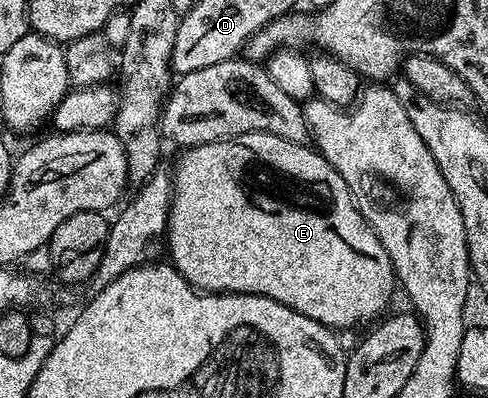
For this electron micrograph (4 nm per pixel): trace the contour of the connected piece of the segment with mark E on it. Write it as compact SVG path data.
M248 132L228 140L216 140L210 144L186 148L180 154L182 156L177 160L177 169L172 169L171 172L173 201L169 207L167 252L169 248L168 259L188 284L206 294L243 292L246 296L266 296L334 330L353 328L364 320L376 321L386 311L384 308L393 296L393 284L395 288L395 273L393 263L389 261L389 248L383 242L379 242L375 230L357 209L357 203L353 200L347 182L343 182L343 178L329 165L327 158L322 156L316 147L287 142L275 134L266 132Z

